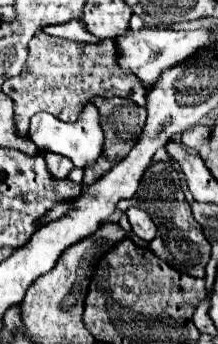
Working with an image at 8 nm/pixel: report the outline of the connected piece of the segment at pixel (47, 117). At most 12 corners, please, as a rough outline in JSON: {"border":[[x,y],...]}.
{"border":[[47,112],[30,119],[38,152],[86,168],[102,156],[98,116],[66,124]]}

